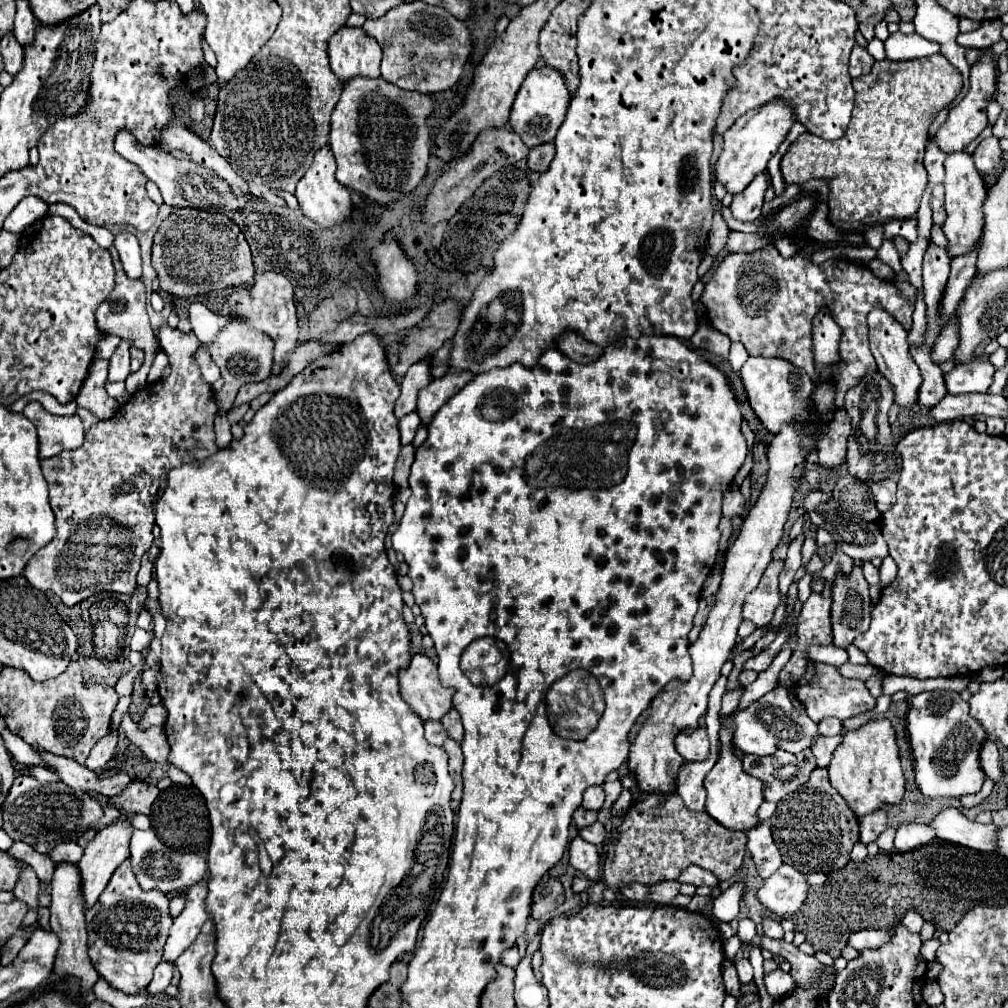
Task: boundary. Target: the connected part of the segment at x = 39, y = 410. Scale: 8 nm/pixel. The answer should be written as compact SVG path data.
M29 402L23 414L33 420L39 432L39 454L41 458L57 456L63 450L73 450L83 444L83 422L77 414L55 416L47 412L41 402Z

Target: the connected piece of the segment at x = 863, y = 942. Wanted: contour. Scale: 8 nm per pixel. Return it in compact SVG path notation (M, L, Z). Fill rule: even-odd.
M861 930L861 932L855 932L853 936L849 936L849 946L857 948L857 950L881 946L881 942L885 942L887 936L889 934L885 930Z

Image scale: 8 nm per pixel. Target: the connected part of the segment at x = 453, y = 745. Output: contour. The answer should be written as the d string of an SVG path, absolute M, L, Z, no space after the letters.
M447 738L443 744L445 752L449 754L449 774L455 780L455 790L453 790L453 802L459 804L463 798L463 778L461 775L463 767L463 753L459 742L455 742L453 738Z

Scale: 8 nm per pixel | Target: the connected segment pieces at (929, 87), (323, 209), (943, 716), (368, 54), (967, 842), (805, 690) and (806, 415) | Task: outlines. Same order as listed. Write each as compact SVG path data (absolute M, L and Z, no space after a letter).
M933 54L917 60L881 60L875 62L871 72L853 80L855 88L855 110L847 132L839 140L823 140L811 132L801 134L787 150L781 160L783 180L787 184L803 184L809 178L831 178L829 196L829 218L831 222L847 232L861 230L863 226L883 224L893 218L911 218L917 214L921 194L927 186L927 170L923 166L927 130L935 116L959 98L963 90L961 72L941 54Z
M325 144L321 150L317 150L313 166L309 166L309 170L303 174L303 178L297 184L295 190L295 198L299 200L299 208L305 216L313 218L319 226L333 226L341 220L345 220L351 212L351 194L349 190L335 178L335 162L333 162L333 154L331 148Z
M931 690L931 692L921 692L917 696L911 696L911 708L907 714L907 730L909 730L909 740L913 746L913 756L915 756L915 782L925 796L961 798L963 794L981 790L983 770L977 762L977 750L987 736L985 736L985 730L981 730L979 722L975 722L975 718L971 718L969 704L957 692Z
M343 26L329 38L331 70L341 82L353 76L379 78L381 47L363 28Z
M953 806L941 810L929 822L929 826L935 830L937 840L961 844L961 846L967 846L973 850L983 850L983 852L995 850L995 846L993 846L995 826L969 820L963 810L957 810Z
M809 660L805 674L797 680L795 688L793 688L797 700L805 706L807 716L813 722L821 722L823 718L839 718L839 720L847 720L859 712L871 710L875 708L875 698L871 696L871 692L867 690L863 680L851 680L839 674L834 666L813 662Z
M749 356L741 368L741 380L747 390L751 408L759 416L767 432L777 434L783 424L793 424L813 418L811 400L809 400L813 390L813 380L809 378L807 372L797 368L789 360L781 356L771 356L771 358Z

